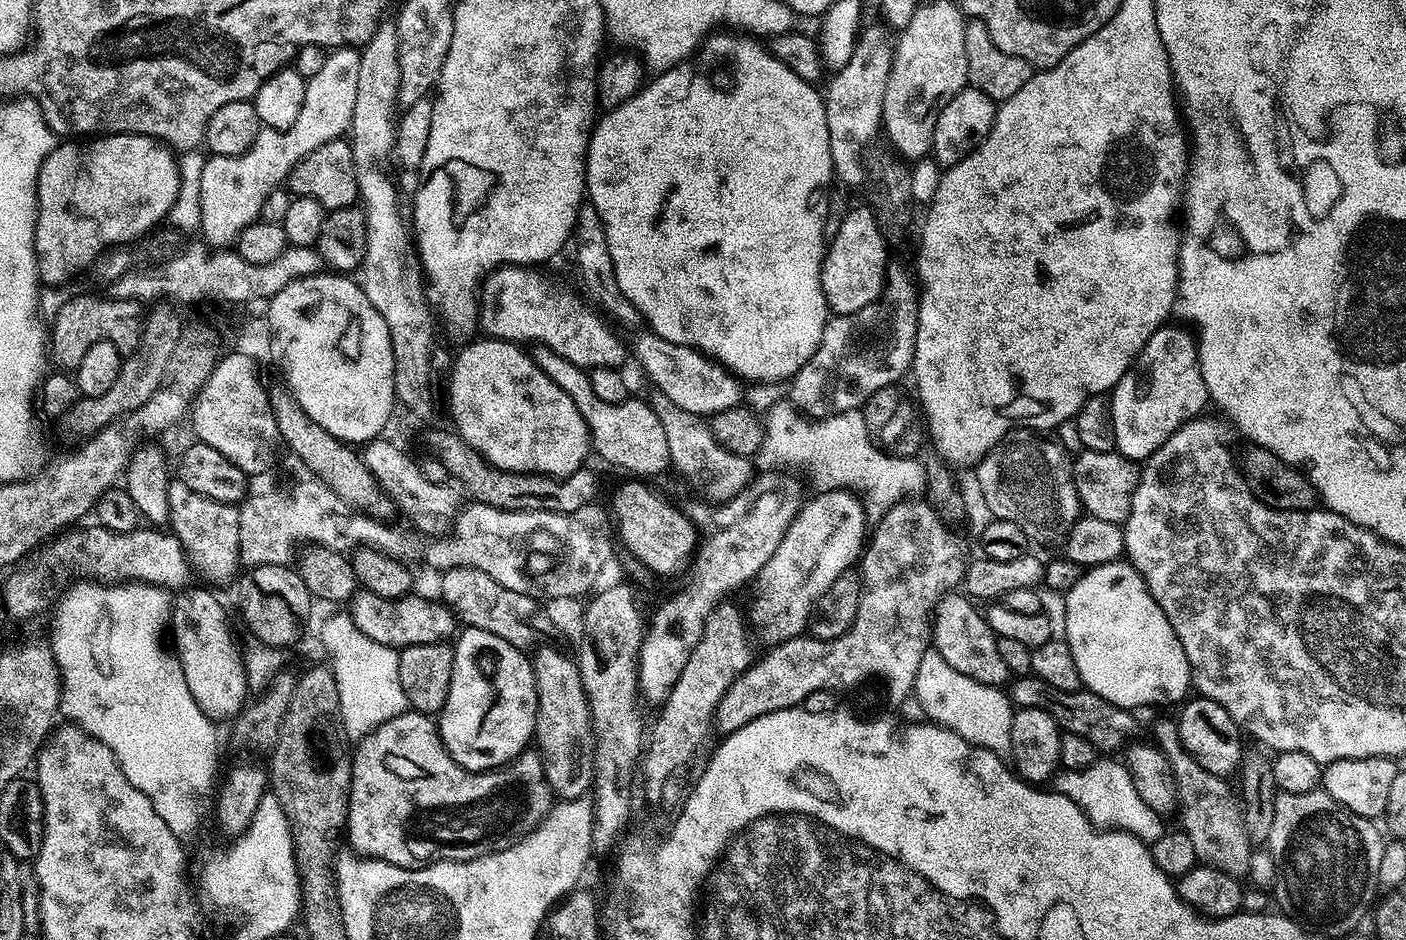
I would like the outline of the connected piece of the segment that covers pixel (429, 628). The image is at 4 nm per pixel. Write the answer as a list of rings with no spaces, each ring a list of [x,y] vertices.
[[[367,590],[357,591],[350,601],[352,621],[374,642],[394,649],[409,648],[415,644],[443,644],[457,635],[458,617],[439,599],[427,600],[424,596],[409,594],[398,600],[382,598]]]

